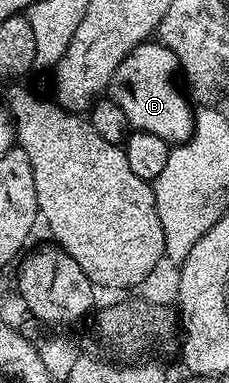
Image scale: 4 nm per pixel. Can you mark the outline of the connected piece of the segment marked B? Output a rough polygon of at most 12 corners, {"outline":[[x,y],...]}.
{"outline":[[165,43],[137,45],[110,98],[132,128],[170,145],[196,128]]}

